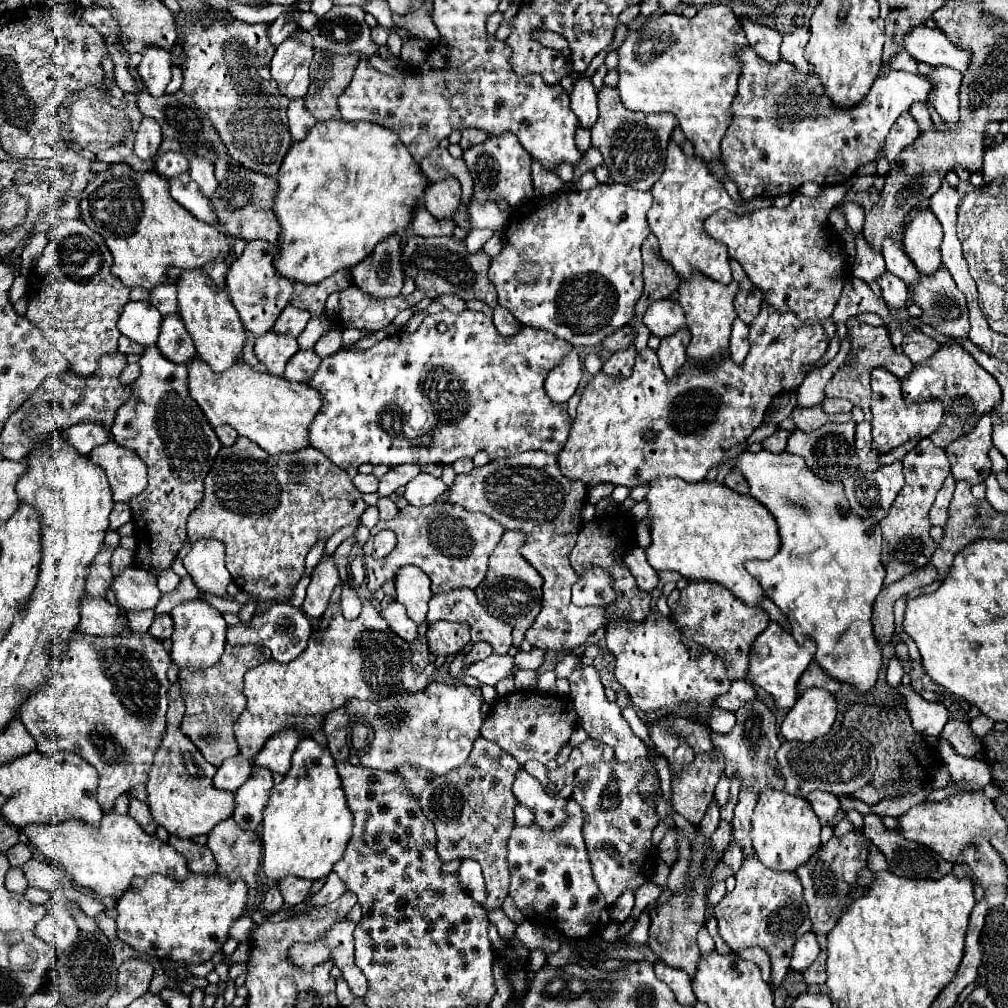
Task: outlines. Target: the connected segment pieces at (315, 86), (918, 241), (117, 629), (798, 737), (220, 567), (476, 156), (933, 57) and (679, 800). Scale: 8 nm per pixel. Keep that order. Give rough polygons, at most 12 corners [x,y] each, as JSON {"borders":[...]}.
{"borders":[[[316,49],[306,109],[340,119],[338,97],[350,85],[358,55]],[[930,209],[904,231],[904,251],[922,275],[940,261],[942,227]],[[100,597],[82,599],[78,631],[94,637],[128,627],[122,609]],[[806,689],[780,725],[788,741],[824,737],[836,721],[826,689]],[[200,539],[184,567],[200,591],[226,595],[224,545]],[[512,133],[462,157],[478,203],[534,197],[532,157]],[[916,27],[904,49],[920,63],[964,73],[972,53],[936,29]],[[722,751],[700,753],[672,781],[672,807],[698,827],[724,773]]]}

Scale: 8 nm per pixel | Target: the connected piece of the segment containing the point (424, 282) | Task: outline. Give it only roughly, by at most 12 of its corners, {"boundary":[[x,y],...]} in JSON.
{"boundary":[[404,235],[404,277],[428,299],[498,305],[490,257],[464,239]]}

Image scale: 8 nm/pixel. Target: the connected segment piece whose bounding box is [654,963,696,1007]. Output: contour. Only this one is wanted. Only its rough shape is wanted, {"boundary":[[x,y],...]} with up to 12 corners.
{"boundary":[[654,965],[656,977],[664,981],[676,1001],[696,1005],[690,977],[674,967]]}

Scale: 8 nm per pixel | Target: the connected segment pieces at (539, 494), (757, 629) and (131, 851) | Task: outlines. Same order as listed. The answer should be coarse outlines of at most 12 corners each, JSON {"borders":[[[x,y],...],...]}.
{"borders":[[[526,451],[456,477],[448,501],[526,533],[544,577],[532,647],[572,651],[602,627],[576,607],[568,553],[586,485]],[[710,581],[680,591],[672,619],[744,679],[770,617]],[[130,815],[24,831],[80,887],[122,897],[134,879],[190,875]]]}

